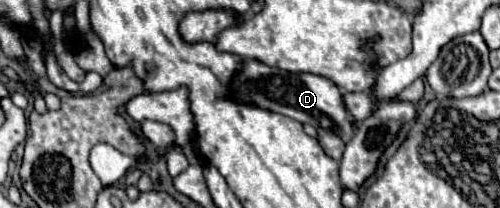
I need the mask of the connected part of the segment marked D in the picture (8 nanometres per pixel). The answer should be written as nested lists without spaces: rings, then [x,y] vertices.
[[[248,59],[242,65],[242,71],[234,77],[232,83],[234,97],[242,103],[254,103],[258,107],[266,107],[270,111],[278,111],[286,117],[292,117],[302,123],[310,123],[318,131],[318,141],[328,157],[340,159],[346,143],[356,133],[356,119],[344,105],[344,97],[336,83],[322,75],[314,73],[288,73],[278,67],[268,67],[262,61]]]

